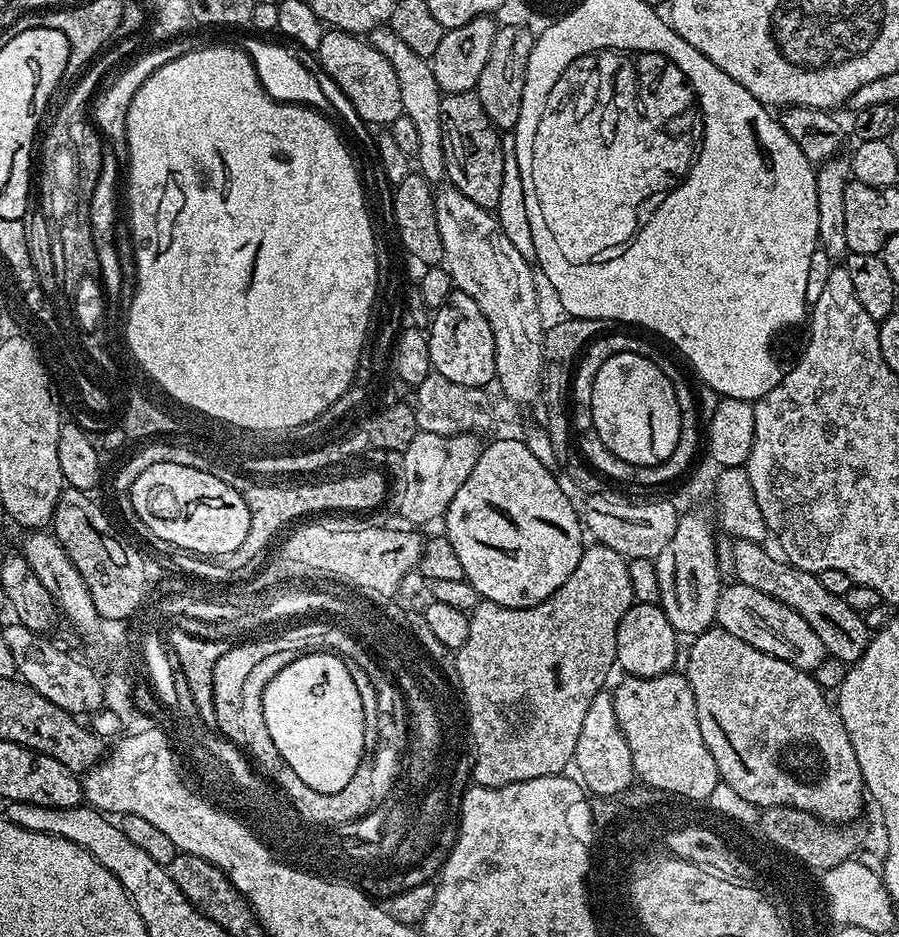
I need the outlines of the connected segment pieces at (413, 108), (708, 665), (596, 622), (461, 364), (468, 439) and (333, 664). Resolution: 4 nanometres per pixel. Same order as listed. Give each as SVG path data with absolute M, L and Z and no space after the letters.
M376 26L367 33L366 39L383 54L394 66L394 75L398 77L398 91L402 94L402 106L406 118L414 122L418 134L418 150L414 155L414 164L418 167L419 175L425 176L429 184L436 186L447 177L446 154L442 142L442 118L440 117L440 101L442 93L438 86L438 78L434 78L431 63L425 57L414 54L398 34L394 34L391 26Z
M719 626L707 628L691 644L686 675L694 690L702 742L714 754L721 781L760 810L796 807L832 825L855 821L864 800L866 804L862 770L839 711L828 705L828 696L813 673L766 654Z
M592 542L578 558L574 574L542 603L532 608L507 608L481 599L473 608L468 618L470 634L454 653L475 751L471 779L479 787L501 788L530 778L558 776L573 763L586 710L596 695L605 691L604 683L617 667L618 626L633 603L628 561L618 550Z
M454 290L448 300L435 309L426 332L430 346L430 362L442 378L458 382L458 386L484 388L496 380L494 334L490 322L470 295Z
M419 431L402 453L404 459L404 493L400 496L400 516L412 526L439 521L448 511L454 494L462 487L462 482L470 478L474 462L480 457L481 441L475 435L443 436Z
M308 650L297 655L266 686L264 691L266 730L274 738L276 753L288 763L290 770L314 790L331 794L344 791L350 778L362 765L364 756L365 706L354 686L351 672L339 655L328 650Z

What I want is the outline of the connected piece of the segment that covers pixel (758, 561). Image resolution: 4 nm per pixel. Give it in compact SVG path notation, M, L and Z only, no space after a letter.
M736 540L733 545L732 572L739 583L754 586L754 590L762 590L762 594L770 594L806 618L806 626L818 634L827 655L840 659L847 666L862 658L870 639L868 624L864 621L867 619L861 613L850 610L844 597L835 596L824 589L817 573L793 568L780 558L775 560L759 540Z

